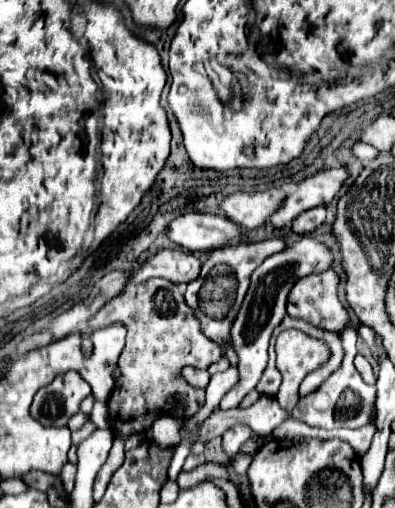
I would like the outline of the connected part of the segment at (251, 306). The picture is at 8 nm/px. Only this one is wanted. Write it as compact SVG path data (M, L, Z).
M302 236L298 242L294 242L292 246L288 246L286 250L266 258L252 274L252 284L248 288L248 294L244 298L244 304L234 320L232 326L232 338L234 338L234 350L240 358L238 362L238 370L240 370L240 382L236 388L232 388L220 402L220 410L230 410L234 406L238 406L242 402L242 398L256 388L266 362L268 362L268 342L272 336L272 330L282 322L282 318L286 316L284 304L288 298L288 292L292 290L292 286L310 274L318 274L324 272L332 266L332 252L328 246L324 246L320 240L310 238L310 236Z

